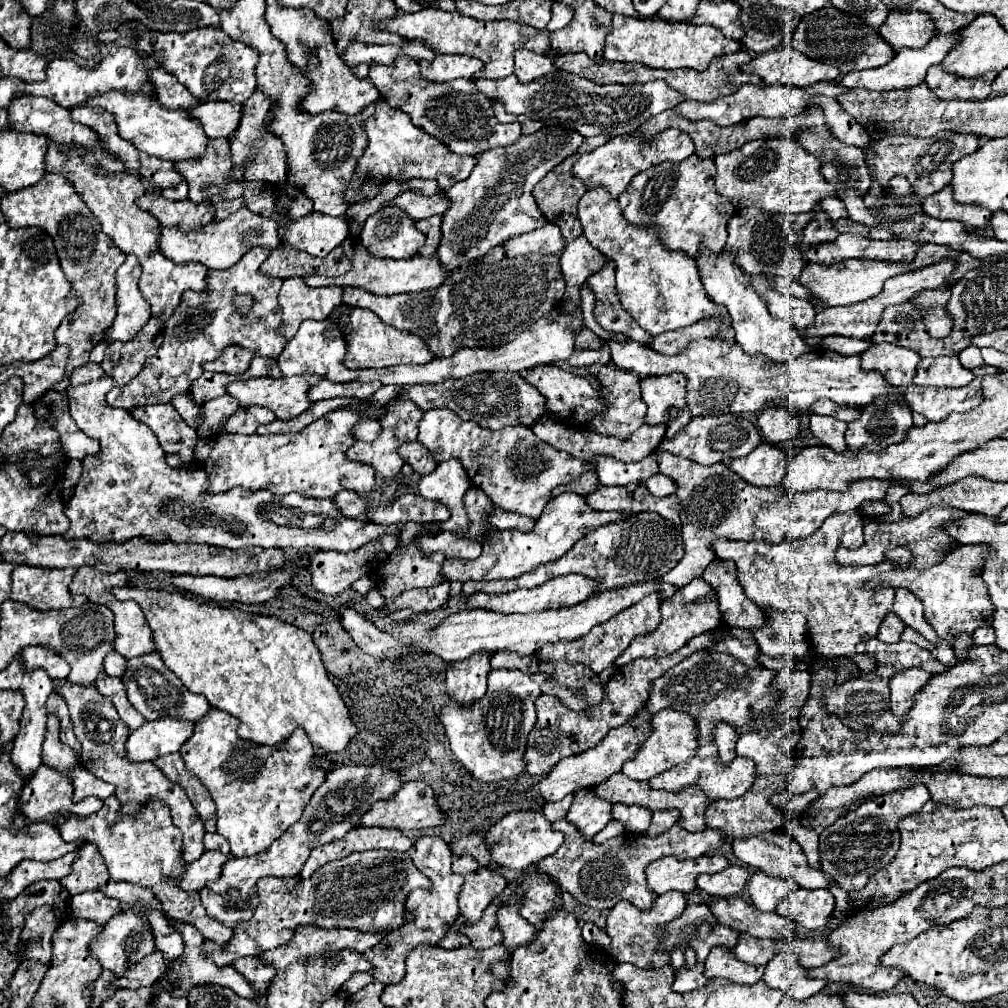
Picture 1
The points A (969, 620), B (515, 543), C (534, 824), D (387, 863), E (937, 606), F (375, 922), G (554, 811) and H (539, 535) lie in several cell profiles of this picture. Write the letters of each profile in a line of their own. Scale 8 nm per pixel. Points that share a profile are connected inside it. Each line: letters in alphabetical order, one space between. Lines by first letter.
A E
B H
C
D F
G

